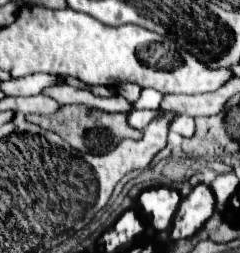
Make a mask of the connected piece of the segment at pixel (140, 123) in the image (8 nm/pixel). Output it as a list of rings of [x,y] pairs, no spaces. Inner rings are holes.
[[[132,110],[128,112],[128,124],[136,130],[142,130],[148,126],[150,120],[154,120],[154,110]]]

